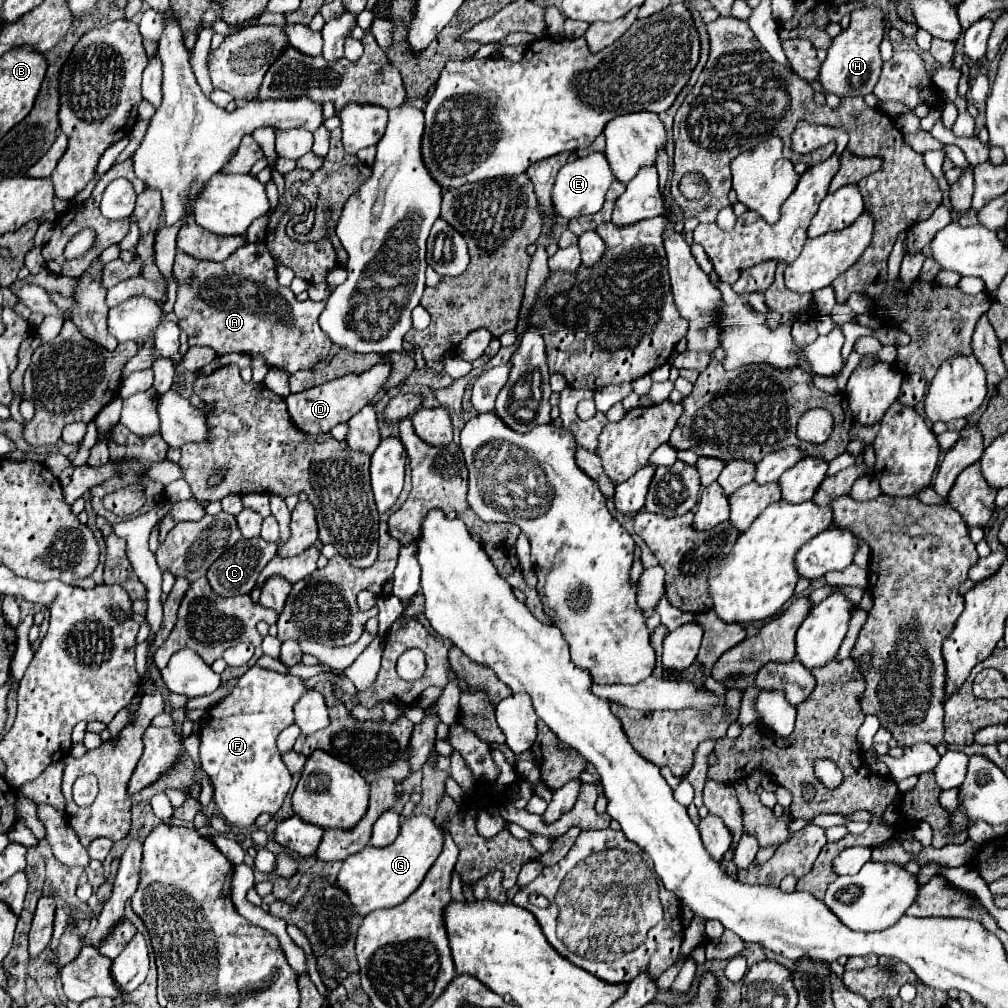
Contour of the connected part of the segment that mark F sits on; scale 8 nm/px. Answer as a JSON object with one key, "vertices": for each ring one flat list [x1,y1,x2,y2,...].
{"vertices":[[252,666,236,684,236,688,218,704,208,710,208,716,200,722,200,762,204,772,210,776,216,790,216,808,222,812,224,820,238,828,248,828,262,814,276,814,290,788,290,772,284,766,276,738,278,734,294,722,294,704,308,688,304,682,292,674,278,674,260,666]]}

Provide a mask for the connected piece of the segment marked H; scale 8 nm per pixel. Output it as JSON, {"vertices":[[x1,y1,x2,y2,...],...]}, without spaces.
{"vertices":[[868,4,860,10,850,14,850,26,842,30,828,48,828,58,820,70,820,84,826,92,836,96,866,96,874,90,874,84,882,72,882,58,880,58,880,42,884,36,884,12,876,4]]}

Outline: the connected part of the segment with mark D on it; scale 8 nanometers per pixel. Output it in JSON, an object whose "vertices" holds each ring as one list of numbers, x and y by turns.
{"vertices":[[382,362,382,364,376,364,372,370,368,370,364,374,358,374,358,376,348,376,346,374,346,376,330,380,330,382,318,386,318,388,310,388,308,392,290,394,286,398,290,420,304,434,310,434,310,436,324,434,324,432,332,430,336,424,348,422,350,416,360,412,376,396,376,392,382,390,382,384,388,380,388,376,390,376,390,364]]}

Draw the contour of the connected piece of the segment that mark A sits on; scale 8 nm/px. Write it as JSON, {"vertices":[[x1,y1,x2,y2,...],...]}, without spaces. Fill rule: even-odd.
{"vertices":[[246,244,230,254,224,262,204,262,186,256,184,252,176,254,174,274,178,280,178,300,174,312,178,316,180,328,188,334,190,346,212,346,218,356,230,352,244,352,250,356,262,354,270,366,284,368,286,372,294,374,298,370,312,370,316,368,330,352,332,342,322,332,318,324,318,316,324,310,324,302,298,302,290,288,280,286,274,280,276,264,270,256,266,244],[186,276,192,276,192,286,186,284]]}

